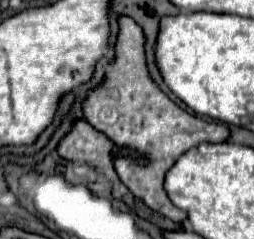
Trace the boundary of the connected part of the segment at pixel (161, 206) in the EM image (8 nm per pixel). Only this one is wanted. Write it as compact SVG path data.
M121 18L121 34L117 40L117 58L115 62L111 62L111 66L107 68L107 80L103 86L95 88L89 98L83 104L85 110L85 118L87 122L97 128L99 132L103 132L107 138L111 138L115 144L119 146L131 146L137 148L141 152L141 156L149 158L149 164L135 164L133 160L125 160L119 158L115 162L115 168L121 176L121 182L135 194L135 198L143 200L147 208L167 216L173 222L185 222L187 214L183 210L179 210L177 206L171 204L165 188L163 188L163 178L165 172L189 150L195 148L201 142L227 142L229 138L229 126L227 124L217 124L217 122L205 122L189 112L185 112L181 106L177 106L165 92L161 92L161 88L151 80L149 70L147 70L147 56L145 56L145 34L141 30L139 24L135 24L131 18Z

